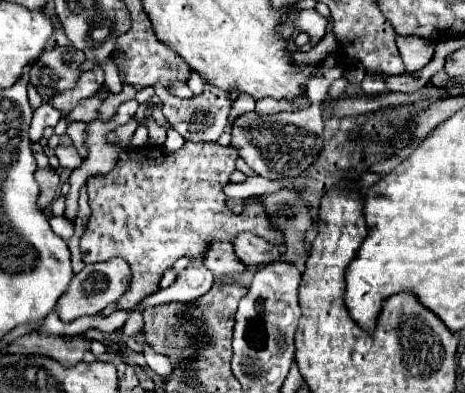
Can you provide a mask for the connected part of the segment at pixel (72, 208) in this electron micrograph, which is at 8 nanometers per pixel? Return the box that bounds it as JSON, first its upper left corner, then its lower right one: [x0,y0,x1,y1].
[64,99,139,221]

